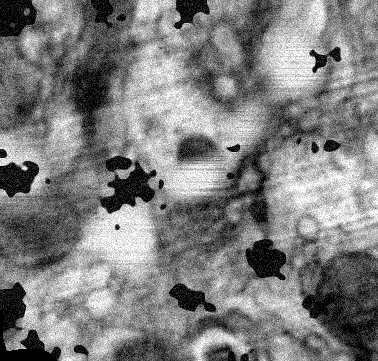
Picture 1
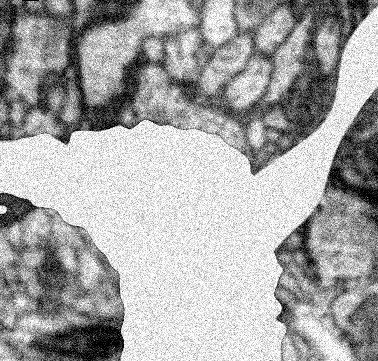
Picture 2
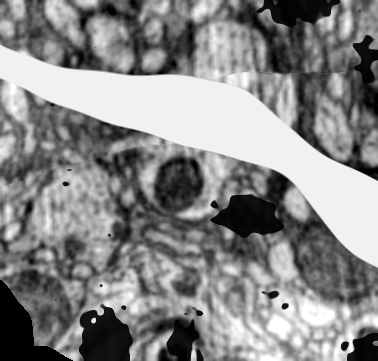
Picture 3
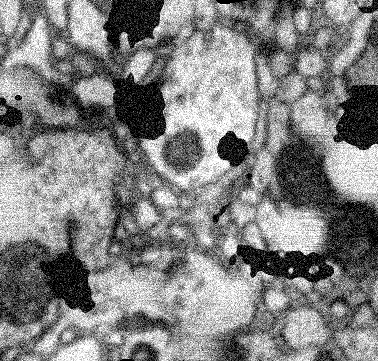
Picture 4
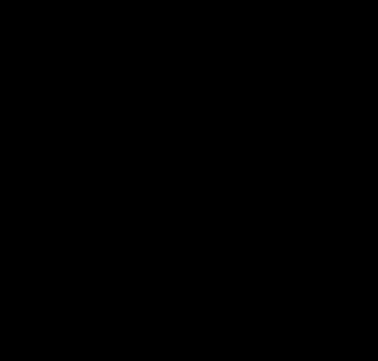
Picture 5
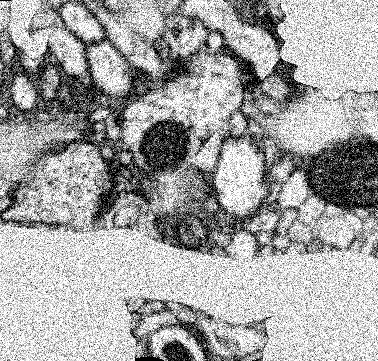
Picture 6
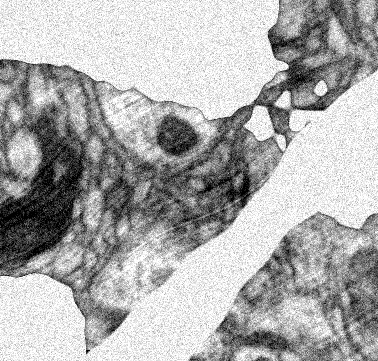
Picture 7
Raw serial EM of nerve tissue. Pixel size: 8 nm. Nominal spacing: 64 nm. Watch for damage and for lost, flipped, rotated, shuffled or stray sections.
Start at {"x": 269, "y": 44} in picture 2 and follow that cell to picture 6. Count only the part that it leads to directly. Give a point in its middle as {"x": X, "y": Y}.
{"x": 80, "y": 22}

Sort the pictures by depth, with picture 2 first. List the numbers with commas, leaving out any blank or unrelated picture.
2, 6, 3, 1, 4, 7

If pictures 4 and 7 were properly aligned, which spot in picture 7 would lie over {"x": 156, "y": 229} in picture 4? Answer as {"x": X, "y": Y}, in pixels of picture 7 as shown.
{"x": 201, "y": 213}

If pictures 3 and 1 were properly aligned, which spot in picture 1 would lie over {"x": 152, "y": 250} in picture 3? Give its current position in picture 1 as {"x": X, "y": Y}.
{"x": 232, "y": 239}

